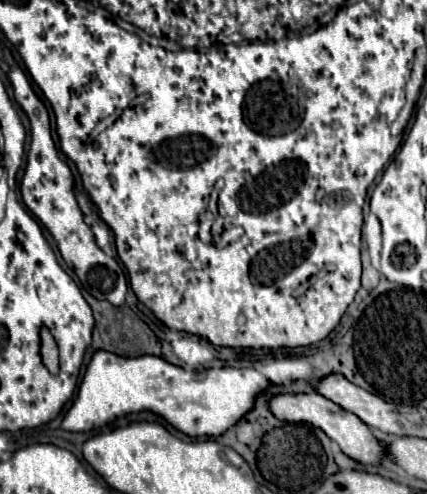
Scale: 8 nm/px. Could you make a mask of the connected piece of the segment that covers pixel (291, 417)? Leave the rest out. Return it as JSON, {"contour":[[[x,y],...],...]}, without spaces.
{"contour":[[[279,393],[279,395],[273,395],[269,399],[269,411],[279,421],[311,423],[311,425],[323,429],[333,441],[339,443],[343,453],[355,461],[361,461],[361,463],[383,461],[383,455],[379,455],[379,443],[375,443],[375,435],[369,431],[369,427],[361,419],[355,419],[355,415],[351,415],[349,411],[343,411],[339,405],[331,403],[329,399],[323,399],[323,395],[319,395],[319,393]]]}

